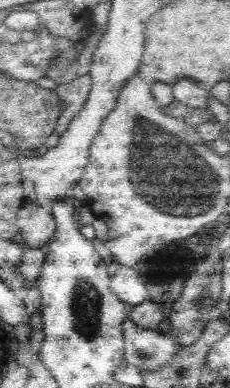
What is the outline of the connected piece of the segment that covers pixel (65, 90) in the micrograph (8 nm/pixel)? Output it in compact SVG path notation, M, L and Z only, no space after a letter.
M89 73L56 88L56 93L61 99L62 106L64 106L64 114L55 130L59 137L67 131L72 118L85 108L85 102L89 97L91 88L92 79Z

